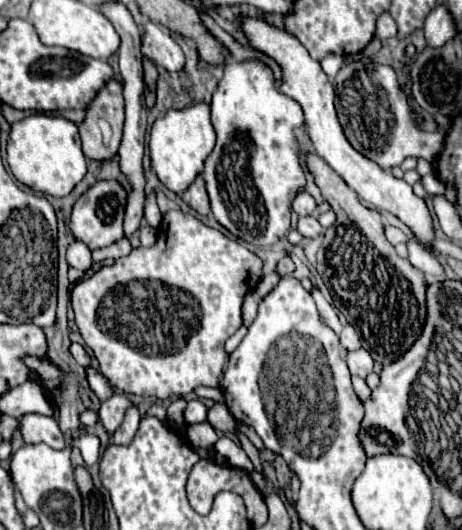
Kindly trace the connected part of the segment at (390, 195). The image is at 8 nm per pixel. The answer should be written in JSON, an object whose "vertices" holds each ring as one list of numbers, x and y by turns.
{"vertices":[[243,19,241,21,241,27,249,39,249,43,271,55,283,69,283,85,281,85,281,91,289,97,293,97,297,103,301,103,303,107,303,113,305,113,305,131,307,135,311,137,313,145,315,145,315,151,317,155,321,155,329,167,343,177,343,181,355,191,359,193,361,199,365,199,367,203,379,207,379,209,385,209,389,211,391,215,395,215,399,221,403,221,411,233,413,233,413,239,423,245,429,253,433,253,433,241,435,241,435,229,433,229,433,219,431,219,431,213,425,205,423,199,419,199,411,185,407,185,403,179,395,179,391,173,383,171,377,163,369,161,367,157,363,157,361,153,357,153,349,141,345,139,343,135,343,129,339,125,339,119,337,119,337,113,335,113,335,107,333,107,333,99,335,99,335,93,333,93,333,85,329,83,329,77,323,73,319,61,313,61,309,51,299,43,299,39,295,39,291,33,283,31,283,29,277,29,269,23,265,23,263,19]]}

